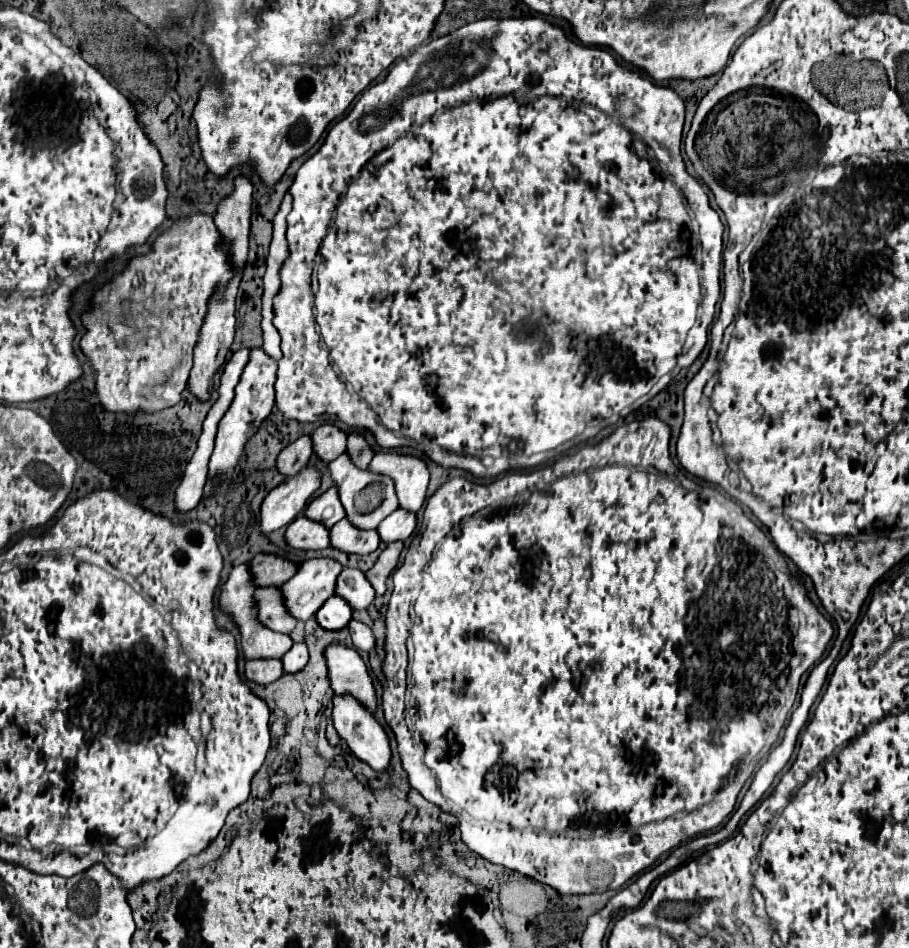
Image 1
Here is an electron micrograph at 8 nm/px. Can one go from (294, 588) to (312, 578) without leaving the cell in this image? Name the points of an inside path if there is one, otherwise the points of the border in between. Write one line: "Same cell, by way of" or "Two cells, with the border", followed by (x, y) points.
Same cell, by way of (303, 579)

